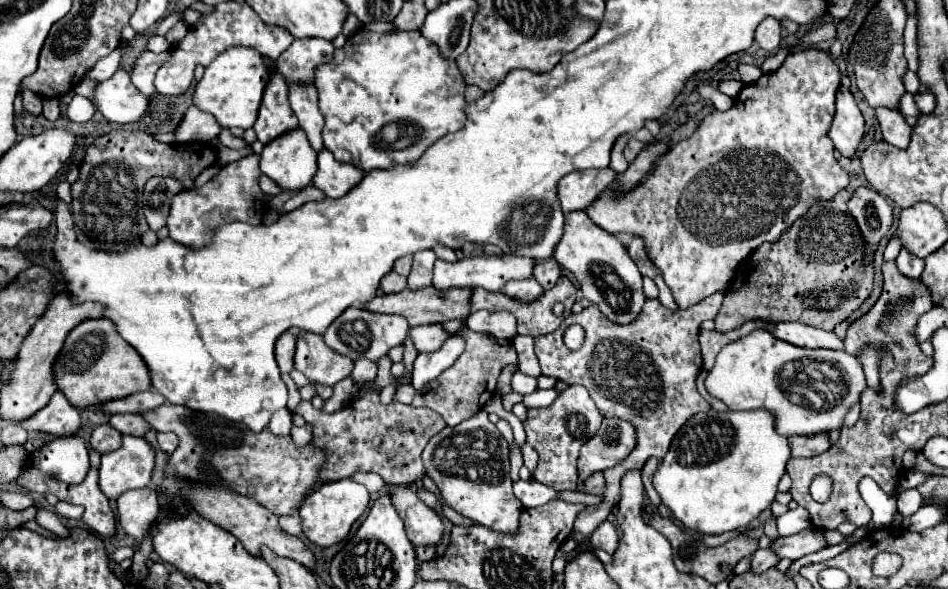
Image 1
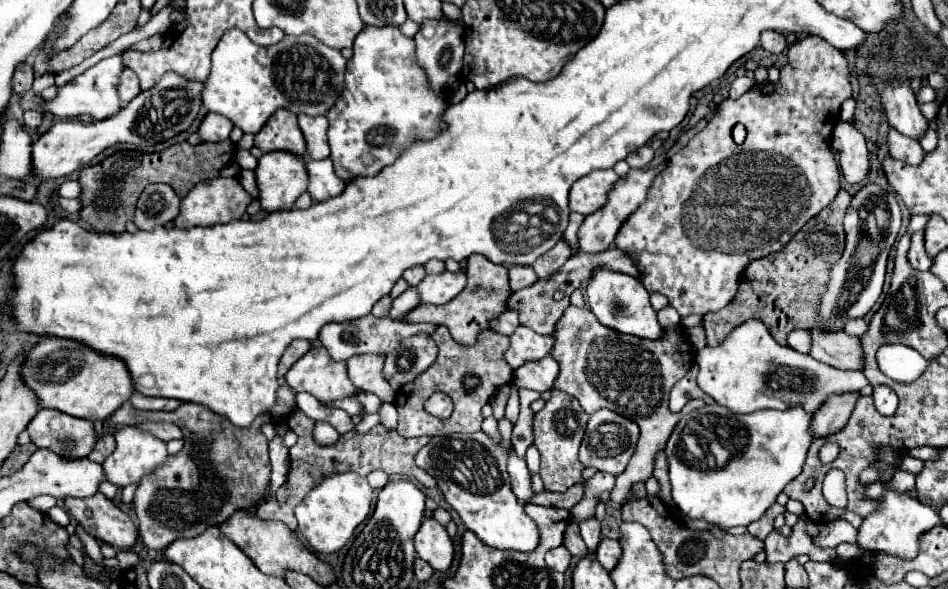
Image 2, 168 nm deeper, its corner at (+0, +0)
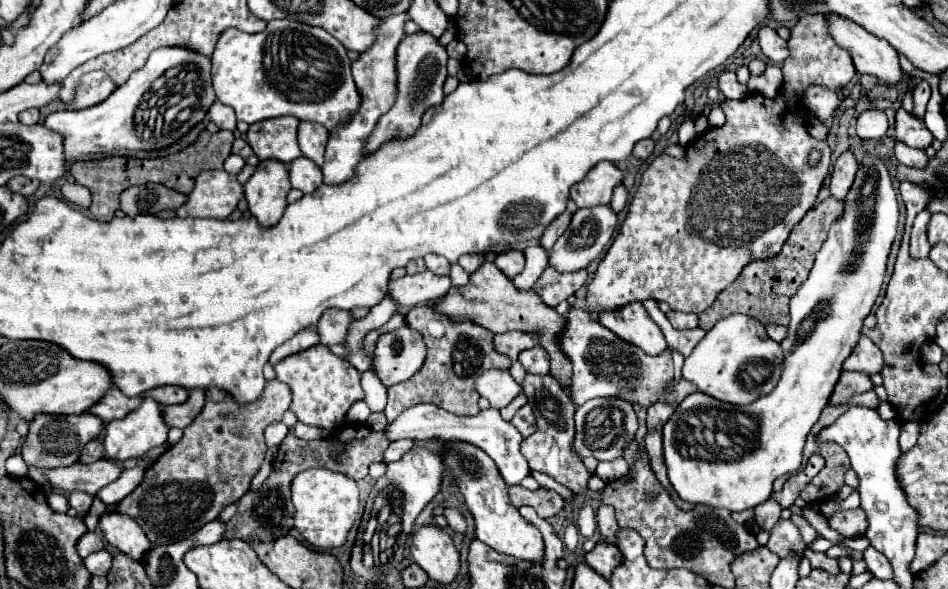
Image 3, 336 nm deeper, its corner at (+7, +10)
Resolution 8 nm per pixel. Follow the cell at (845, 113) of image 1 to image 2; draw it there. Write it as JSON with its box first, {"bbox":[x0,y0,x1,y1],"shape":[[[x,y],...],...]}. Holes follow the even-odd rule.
{"bbox":[832,120,868,184],"shape":[[[838,120],[832,132],[832,148],[838,152],[838,162],[848,184],[858,184],[868,174],[866,138],[854,122]]]}

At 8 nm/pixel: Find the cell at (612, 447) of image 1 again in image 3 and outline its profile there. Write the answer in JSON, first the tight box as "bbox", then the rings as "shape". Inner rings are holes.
{"bbox":[575,398,637,460],"shape":[[[593,398],[577,408],[575,412],[575,452],[579,458],[593,456],[597,460],[615,460],[623,456],[623,450],[635,438],[637,432],[637,414],[631,402],[621,398]]]}

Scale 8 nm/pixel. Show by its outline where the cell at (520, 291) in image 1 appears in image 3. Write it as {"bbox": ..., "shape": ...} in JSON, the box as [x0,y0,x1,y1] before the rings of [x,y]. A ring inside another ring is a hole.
{"bbox":[495,250,525,278],"shape":[[[517,250],[501,252],[501,254],[497,254],[495,264],[507,278],[515,278],[525,268],[525,256],[523,256],[523,252],[517,252]]]}

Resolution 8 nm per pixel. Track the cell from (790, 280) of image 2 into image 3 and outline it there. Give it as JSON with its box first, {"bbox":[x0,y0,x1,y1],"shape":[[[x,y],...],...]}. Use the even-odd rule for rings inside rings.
{"bbox":[699,196,843,330],"shape":[[[831,196],[825,198],[823,202],[819,202],[815,208],[811,208],[805,214],[805,218],[791,230],[787,242],[783,244],[783,250],[775,258],[767,258],[763,262],[751,262],[749,266],[745,266],[743,274],[735,280],[735,284],[727,286],[727,290],[723,290],[723,294],[719,294],[715,304],[711,308],[707,308],[703,314],[699,314],[699,328],[711,330],[715,326],[715,322],[719,322],[721,318],[735,314],[735,312],[753,316],[763,324],[773,322],[773,324],[785,326],[787,318],[789,318],[789,314],[787,314],[789,300],[799,290],[799,286],[807,280],[815,254],[819,252],[821,244],[825,242],[831,224],[841,214],[843,214],[843,202],[839,202],[837,198],[831,198]]]}

